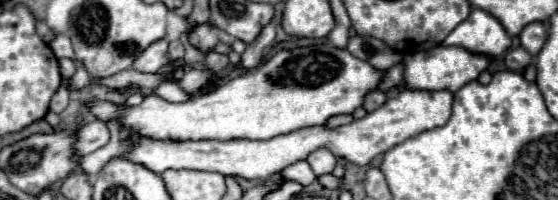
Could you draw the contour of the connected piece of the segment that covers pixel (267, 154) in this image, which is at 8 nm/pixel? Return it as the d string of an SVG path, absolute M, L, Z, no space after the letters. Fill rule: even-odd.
M400 90L396 96L388 98L380 108L358 118L346 126L328 128L328 126L310 126L294 130L272 140L186 140L186 142L162 142L162 140L144 140L140 138L132 148L124 150L122 156L130 162L142 164L144 168L162 174L164 170L206 170L218 172L222 176L246 178L246 180L266 180L272 174L282 172L286 166L306 160L314 150L328 148L336 158L344 158L356 166L368 166L372 158L384 154L392 146L416 136L418 132L446 124L452 112L452 92L410 92Z

